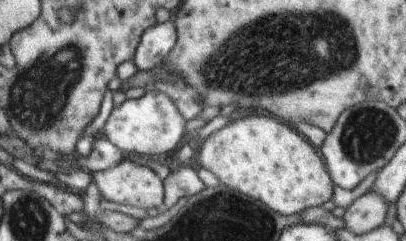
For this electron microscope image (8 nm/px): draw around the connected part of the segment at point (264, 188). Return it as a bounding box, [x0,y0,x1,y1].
[197,117,332,216]

